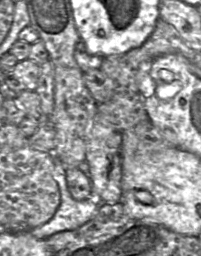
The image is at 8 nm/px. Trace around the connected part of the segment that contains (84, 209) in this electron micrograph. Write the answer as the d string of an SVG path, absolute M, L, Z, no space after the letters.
M54 154L54 172L60 192L60 204L54 216L46 223L29 232L37 239L46 239L52 234L74 230L91 220L102 202L92 196L82 201L72 197L66 182L66 168L60 158Z

